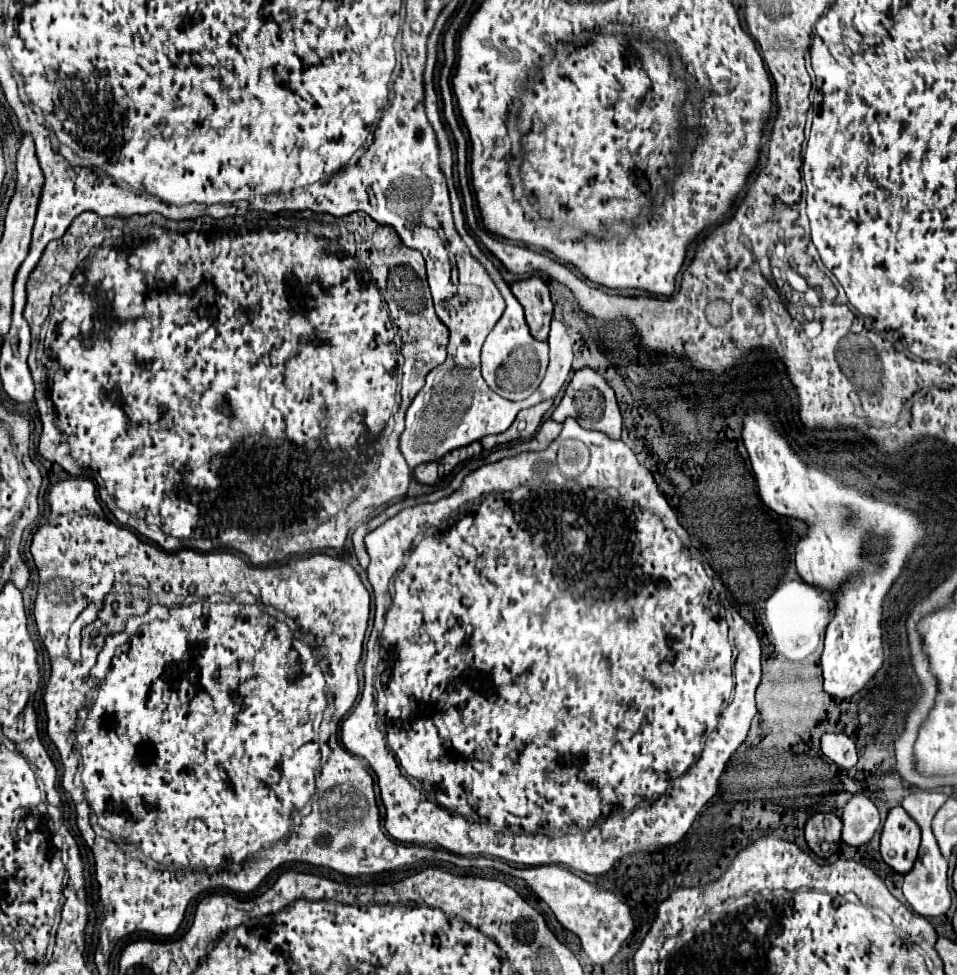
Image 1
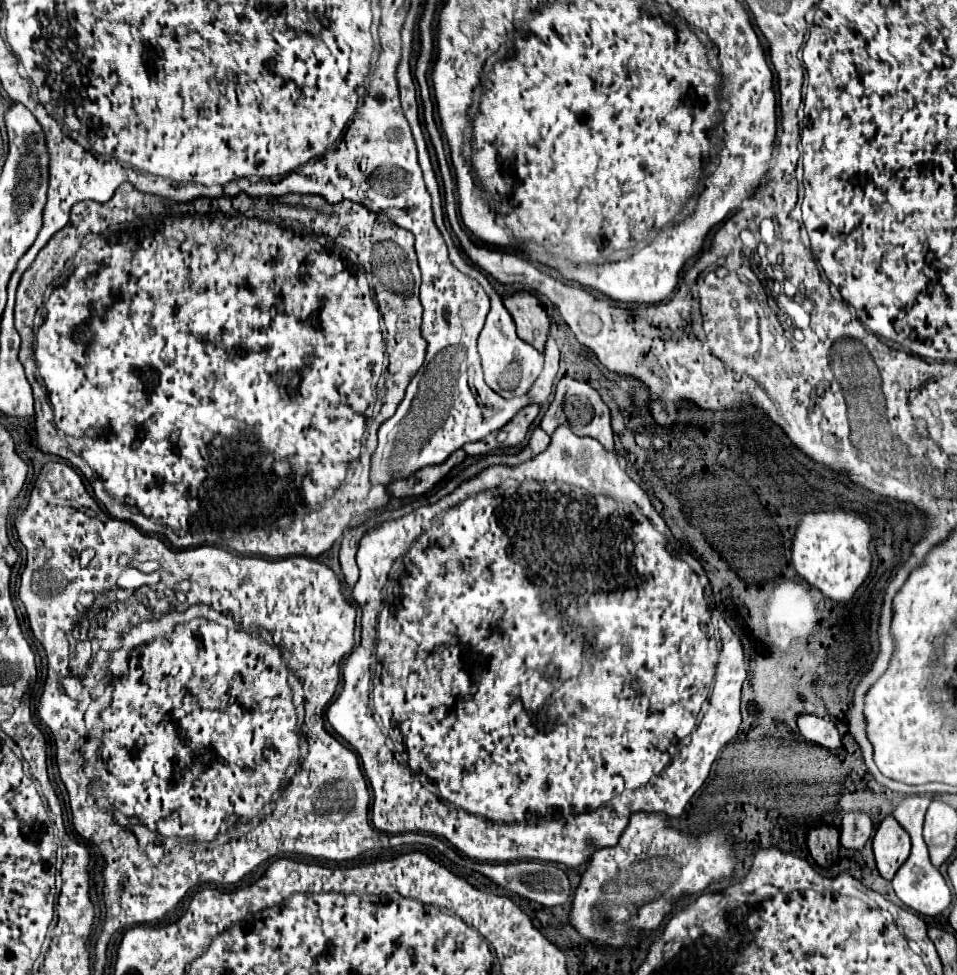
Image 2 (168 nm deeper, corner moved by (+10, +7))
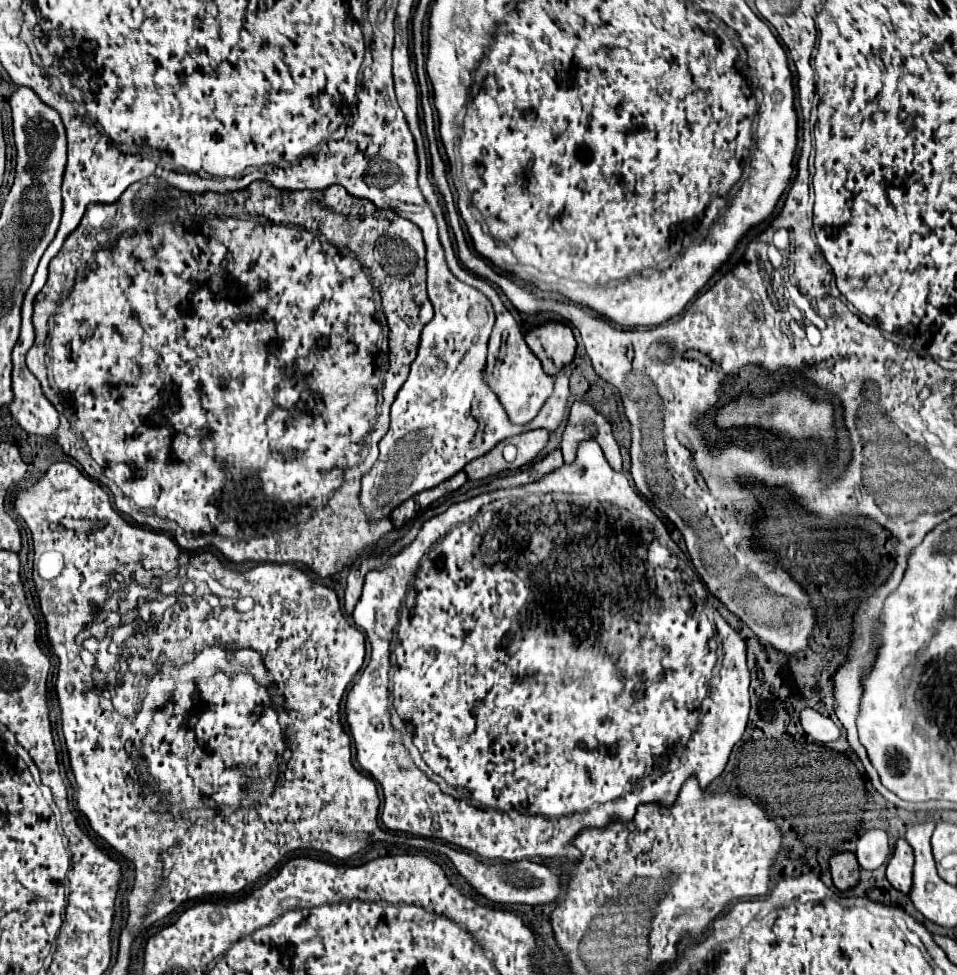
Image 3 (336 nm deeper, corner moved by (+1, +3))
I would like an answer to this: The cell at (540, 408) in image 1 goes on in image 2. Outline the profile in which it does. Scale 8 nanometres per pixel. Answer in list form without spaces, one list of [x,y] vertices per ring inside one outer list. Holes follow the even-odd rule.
[[[531,405],[531,407],[523,407],[523,411],[519,411],[515,415],[515,419],[511,419],[509,423],[509,435],[507,435],[507,441],[505,441],[505,447],[515,447],[515,445],[521,445],[527,437],[527,431],[531,427],[531,423],[535,421],[539,413],[539,405]]]

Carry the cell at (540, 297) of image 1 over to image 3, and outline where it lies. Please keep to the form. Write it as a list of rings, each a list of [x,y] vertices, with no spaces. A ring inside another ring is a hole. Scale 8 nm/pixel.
[[[546,323],[526,333],[530,351],[540,359],[548,375],[558,375],[566,365],[572,363],[576,353],[576,339],[568,325]]]

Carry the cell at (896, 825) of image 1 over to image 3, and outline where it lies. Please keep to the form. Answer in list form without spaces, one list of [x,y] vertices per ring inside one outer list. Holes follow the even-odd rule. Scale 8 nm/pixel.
[[[898,839],[896,851],[894,851],[892,859],[888,861],[886,875],[888,875],[890,885],[892,885],[894,889],[906,893],[906,895],[908,895],[910,889],[912,889],[912,867],[914,867],[912,847],[910,847],[904,839]]]

